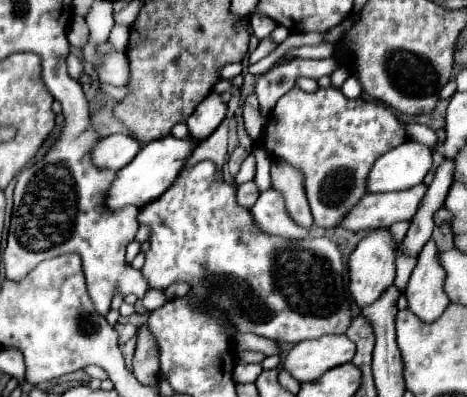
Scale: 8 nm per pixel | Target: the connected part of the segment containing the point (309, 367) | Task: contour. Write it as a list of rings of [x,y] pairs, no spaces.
[[[324,335],[320,339],[300,341],[284,359],[284,367],[298,381],[314,381],[324,371],[352,361],[356,345],[344,335]]]

